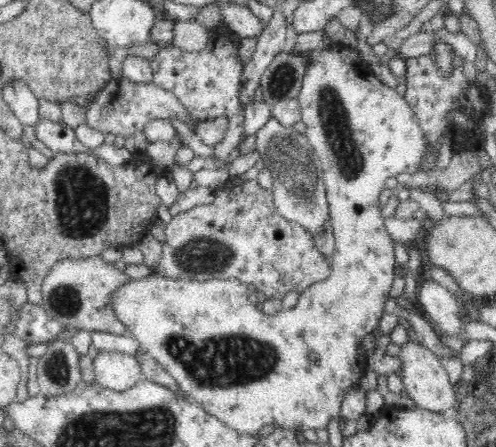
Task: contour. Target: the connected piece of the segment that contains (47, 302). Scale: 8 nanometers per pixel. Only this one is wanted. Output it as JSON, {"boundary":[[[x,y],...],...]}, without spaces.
{"boundary":[[[102,256],[83,259],[61,259],[45,274],[41,286],[42,305],[48,316],[57,320],[64,328],[71,327],[90,332],[109,332],[115,335],[127,334],[125,326],[114,314],[111,294],[119,286],[131,280],[124,271],[114,267]]]}

